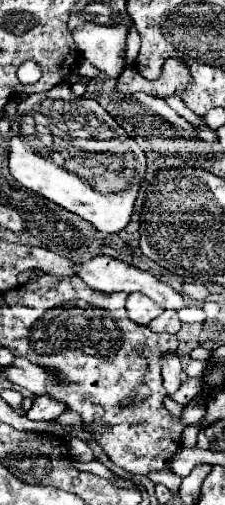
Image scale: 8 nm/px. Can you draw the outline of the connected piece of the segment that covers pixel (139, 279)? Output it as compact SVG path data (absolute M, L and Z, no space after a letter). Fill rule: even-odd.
M95 256L93 260L85 262L85 264L77 264L77 274L85 280L87 286L99 290L99 292L105 292L105 294L113 294L113 292L143 292L147 294L151 300L155 300L157 304L161 304L163 308L173 308L173 310L179 310L179 308L185 308L187 306L187 300L175 292L169 284L157 280L153 274L145 272L145 270L139 270L135 266L129 266L125 262L119 262L119 260L113 260L109 256Z

